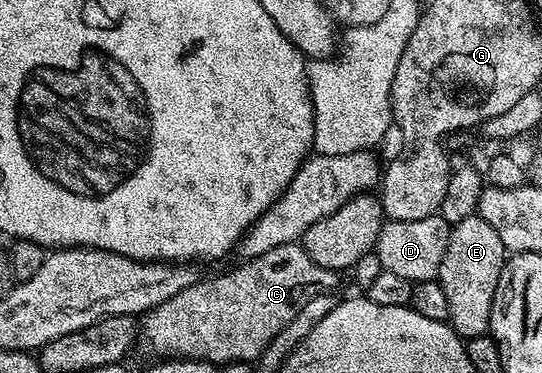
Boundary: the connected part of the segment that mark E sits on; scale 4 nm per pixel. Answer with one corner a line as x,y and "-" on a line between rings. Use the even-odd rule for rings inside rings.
476,215
461,219
461,223
451,226
449,247
445,251
445,259
441,259
437,280
449,303
447,321
460,337
482,337
490,330
493,295
508,256
500,236
482,217

